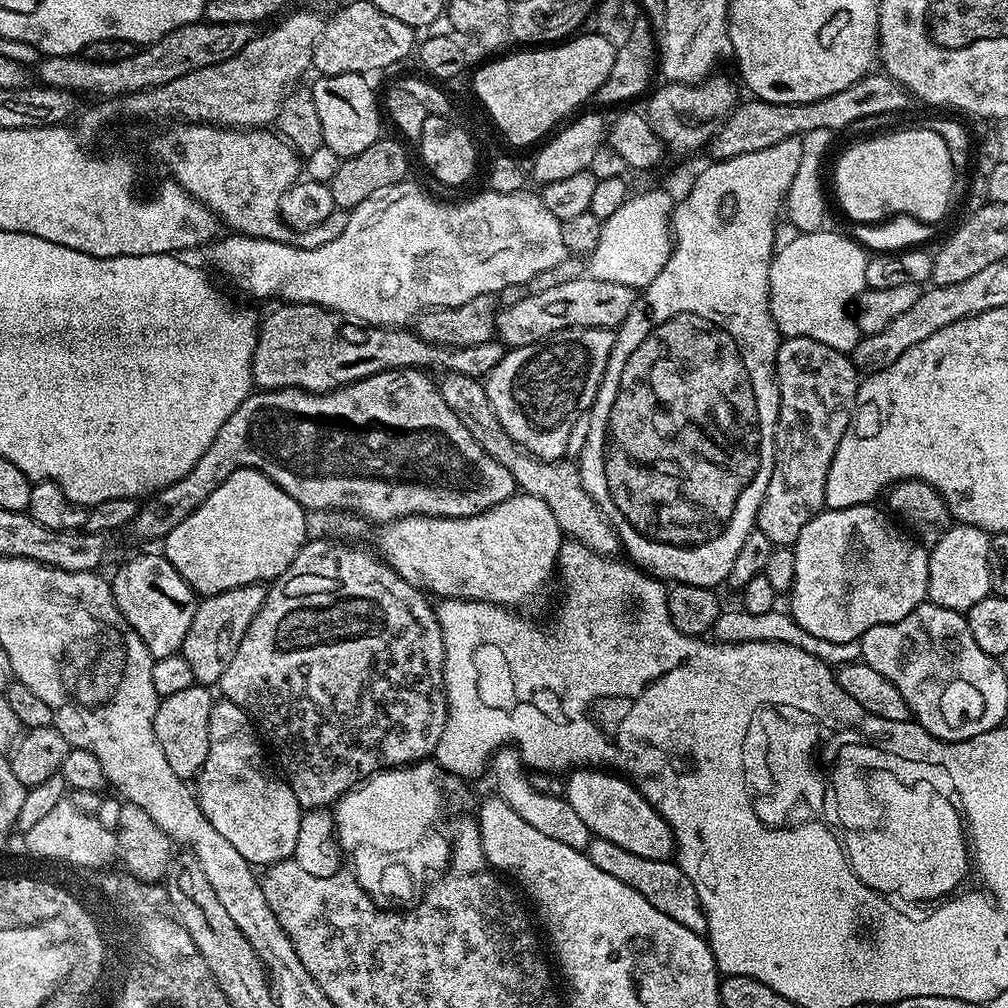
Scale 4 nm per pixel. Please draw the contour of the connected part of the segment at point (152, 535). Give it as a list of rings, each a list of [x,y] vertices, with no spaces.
[[[405,368],[379,372],[333,392],[304,392],[300,388],[253,391],[242,406],[226,418],[226,426],[218,430],[218,438],[210,442],[210,450],[198,458],[196,465],[173,484],[159,489],[158,495],[152,498],[157,500],[137,511],[130,531],[140,540],[163,541],[170,530],[190,518],[230,474],[243,468],[257,468],[266,474],[306,510],[340,508],[336,510],[355,514],[368,522],[401,520],[404,516],[477,516],[517,495],[510,470],[506,470],[502,462],[494,462],[494,458],[474,442],[474,434],[462,426],[458,414],[446,404],[439,383],[428,376],[431,375],[419,368]]]

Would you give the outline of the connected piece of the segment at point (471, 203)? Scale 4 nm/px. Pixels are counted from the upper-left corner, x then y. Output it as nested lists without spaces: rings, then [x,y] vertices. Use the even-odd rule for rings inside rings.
[[[411,182],[386,186],[351,209],[346,230],[326,246],[302,250],[277,240],[227,234],[211,241],[212,260],[252,296],[277,296],[277,301],[289,304],[317,304],[363,325],[403,328],[437,308],[457,308],[470,298],[499,294],[506,286],[527,285],[530,278],[540,277],[542,270],[559,269],[559,264],[569,259],[568,247],[562,242],[562,222],[547,209],[540,194],[529,190],[510,194],[483,191],[461,204],[443,204]]]

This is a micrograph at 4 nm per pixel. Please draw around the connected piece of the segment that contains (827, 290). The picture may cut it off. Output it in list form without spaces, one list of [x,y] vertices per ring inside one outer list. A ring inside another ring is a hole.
[[[821,230],[801,232],[793,236],[789,244],[779,245],[778,251],[772,257],[768,275],[768,305],[772,307],[776,327],[780,329],[781,337],[814,338],[814,342],[822,342],[834,350],[850,354],[862,335],[856,324],[854,305],[866,287],[866,262],[869,253],[851,235],[843,236],[840,232]]]

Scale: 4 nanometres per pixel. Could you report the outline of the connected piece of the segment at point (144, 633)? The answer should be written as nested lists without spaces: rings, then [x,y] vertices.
[[[148,552],[126,561],[110,583],[120,613],[134,626],[153,657],[175,656],[183,649],[186,632],[194,622],[198,596],[163,554]]]

